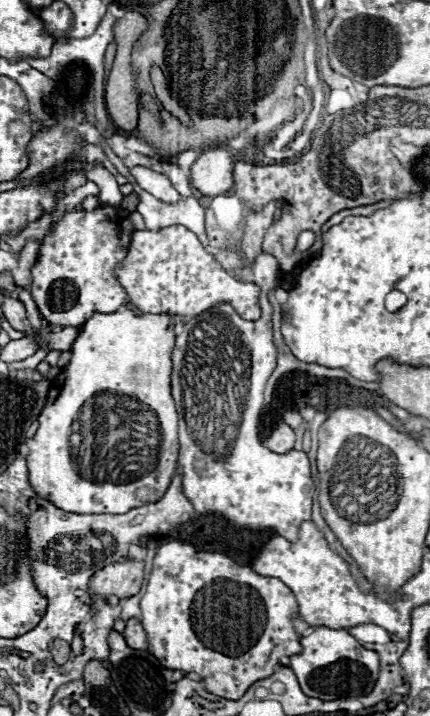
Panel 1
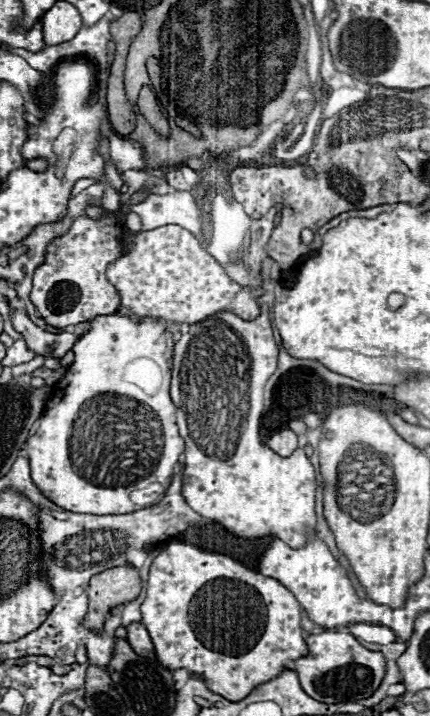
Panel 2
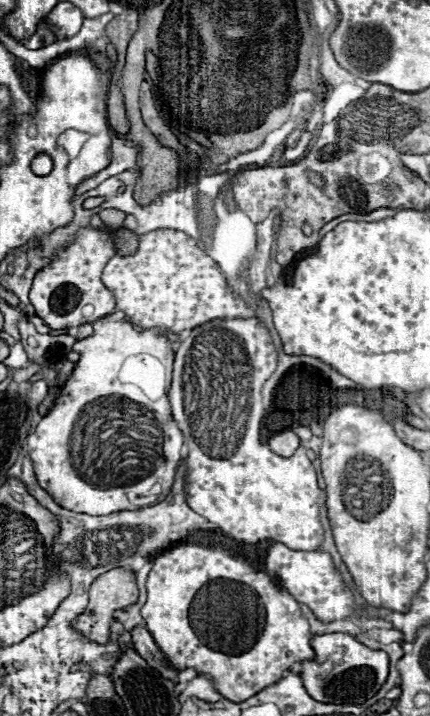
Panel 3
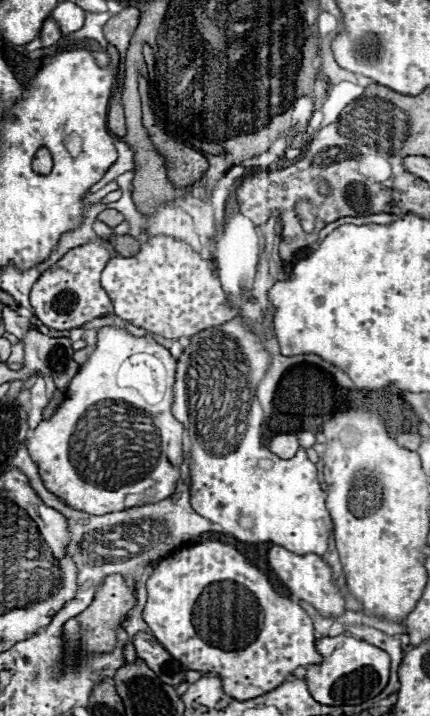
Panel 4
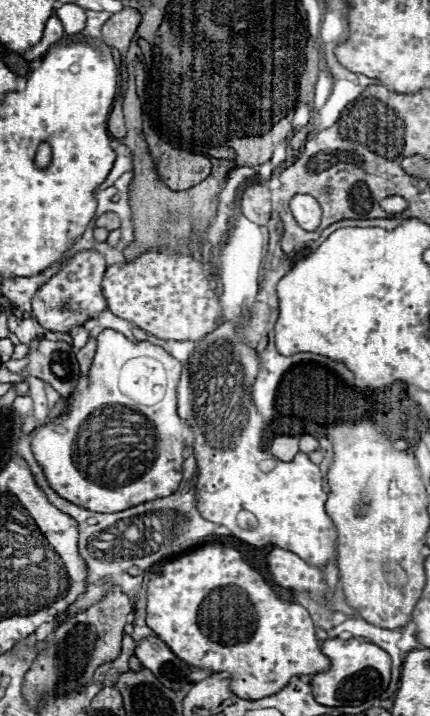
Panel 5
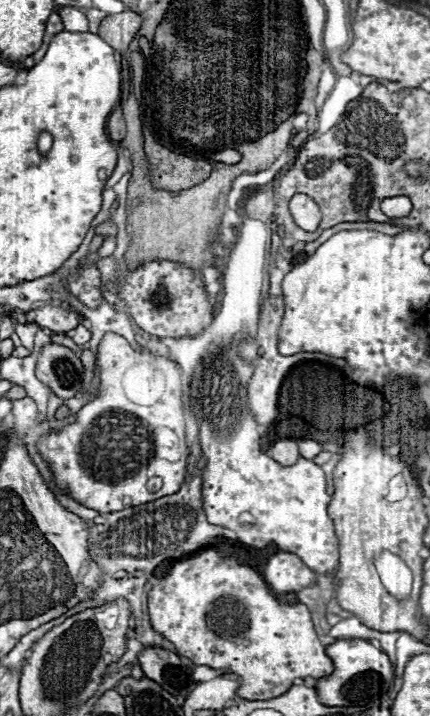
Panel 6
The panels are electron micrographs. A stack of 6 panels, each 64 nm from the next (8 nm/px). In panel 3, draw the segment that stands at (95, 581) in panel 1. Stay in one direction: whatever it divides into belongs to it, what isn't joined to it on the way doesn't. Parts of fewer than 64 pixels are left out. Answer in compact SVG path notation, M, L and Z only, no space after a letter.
M124 568L110 570L108 574L102 574L96 578L96 582L90 588L90 604L88 608L72 622L72 628L80 632L84 638L96 644L108 644L110 640L110 626L116 620L118 610L126 610L128 606L136 604L138 600L138 588L136 588L136 576Z

